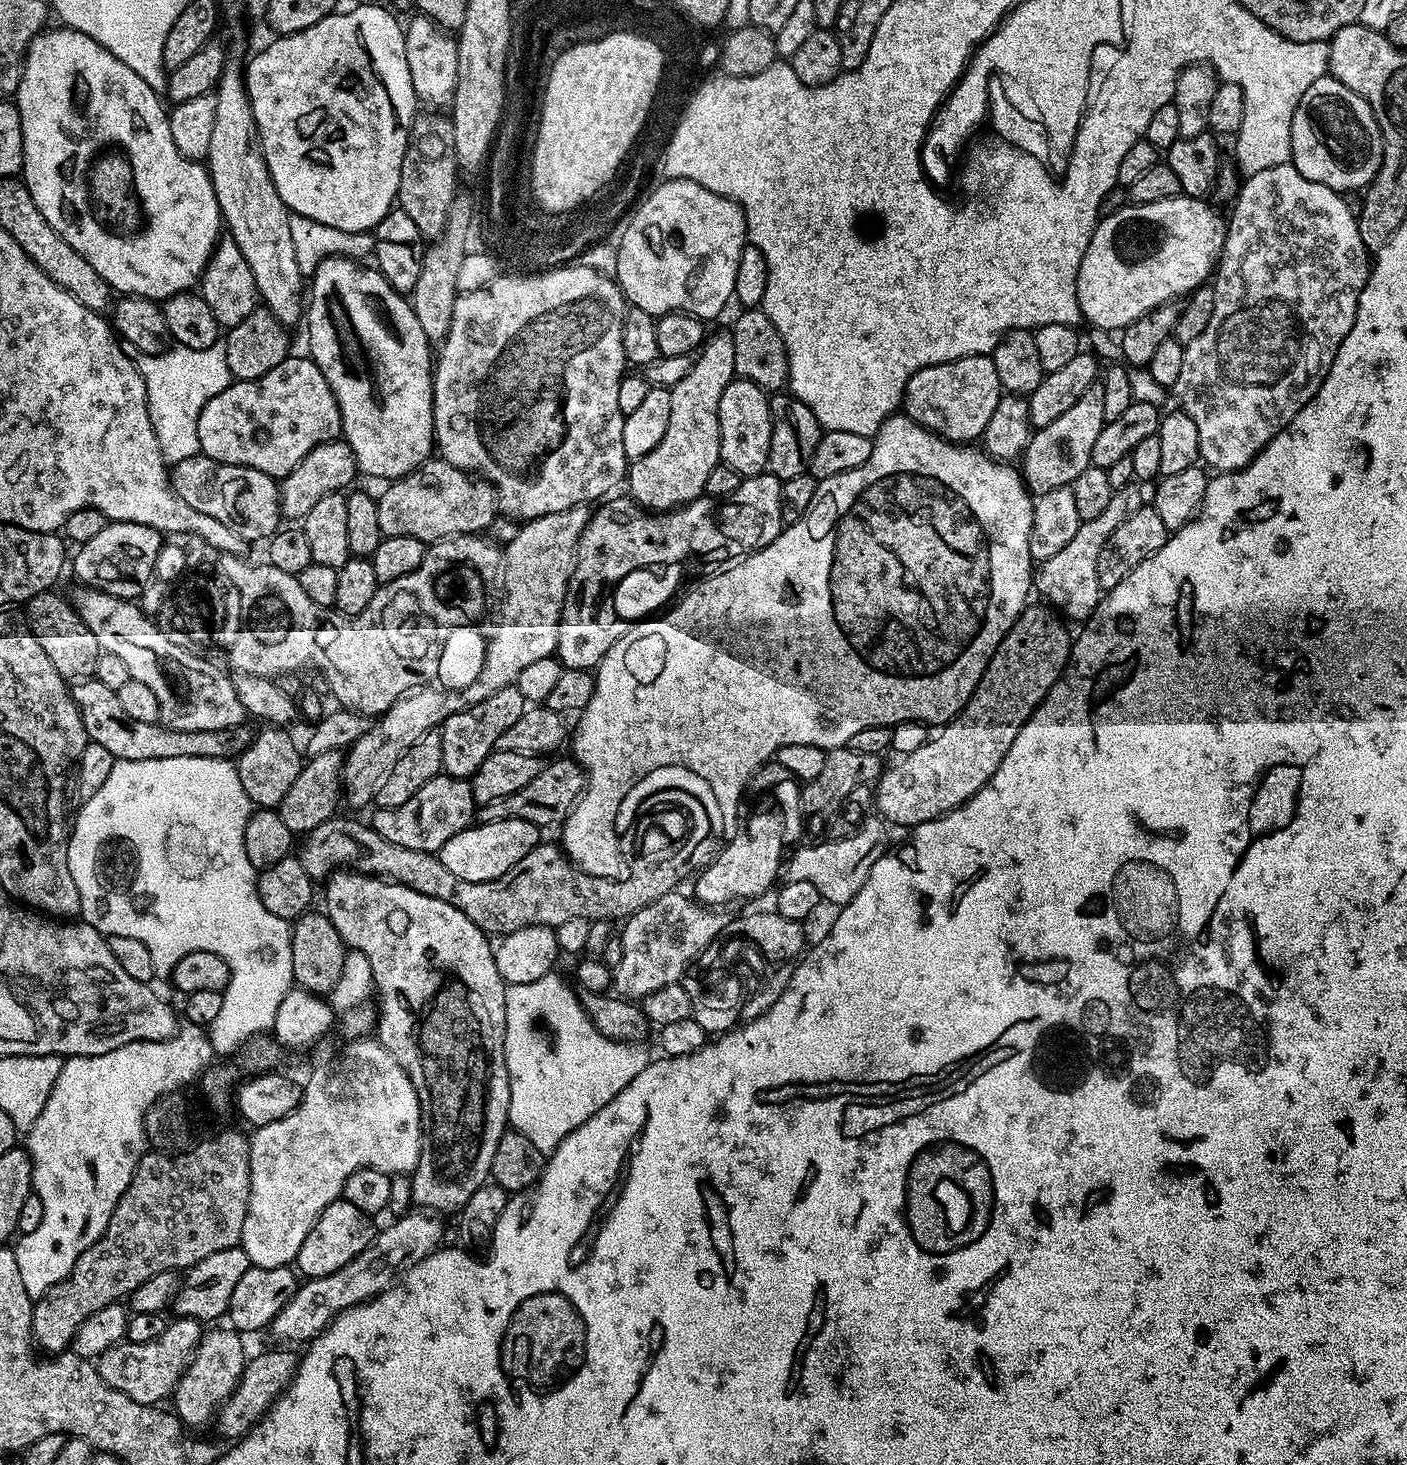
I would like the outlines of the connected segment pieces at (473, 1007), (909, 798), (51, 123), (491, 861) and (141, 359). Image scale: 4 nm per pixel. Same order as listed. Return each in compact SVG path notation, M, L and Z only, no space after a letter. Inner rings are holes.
M337 870L327 877L324 886L324 905L322 908L330 918L330 922L334 922L334 930L338 930L338 934L349 949L361 952L366 956L366 962L370 962L374 996L375 999L380 999L378 1019L374 1025L375 1035L380 1044L386 1046L386 1050L390 1050L390 1054L394 1054L398 1066L402 1066L406 1070L406 1074L418 1094L422 1131L420 1133L420 1161L417 1162L416 1169L410 1173L412 1203L421 1209L435 1210L440 1214L452 1211L455 1213L464 1207L470 1194L474 1194L474 1190L481 1188L489 1179L494 1150L508 1124L510 1090L508 1089L508 1071L504 1061L504 1027L506 1026L506 994L504 989L506 983L498 974L493 945L491 943L488 945L489 937L474 922L470 922L470 918L466 918L466 914L462 914L462 910L450 906L450 902L442 902L438 898L418 894L418 890L410 890L410 886L405 884L397 884L391 880L362 872ZM412 984L428 984L424 988L428 997L425 1000L412 1000Z
M1025 607L1014 626L1004 635L982 678L977 680L976 689L963 701L959 714L951 717L948 723L937 731L941 731L937 736L933 735L924 743L924 756L920 756L919 750L914 750L913 753L901 755L896 760L897 764L892 764L889 768L887 765L881 771L880 779L874 784L874 804L876 800L877 808L875 811L889 825L901 824L905 830L911 830L922 822L945 816L959 804L965 804L975 792L982 790L994 770L998 770L1002 758L1006 758L1006 750L1010 750L1010 742L1018 738L1018 730L1022 730L1024 723L1031 718L1033 710L1042 703L1064 673L1074 643L1073 637L1068 637L1068 632L1064 629L1065 621L1051 607L1032 607Z
M55 27L41 30L32 40L24 57L20 85L14 93L14 103L20 112L22 142L24 143L22 181L28 188L34 205L57 234L68 242L82 258L90 262L94 270L104 276L109 287L117 293L145 296L147 300L163 302L169 300L174 294L195 289L200 277L204 275L204 267L208 264L208 259L212 257L212 251L222 236L220 207L207 167L199 160L186 158L178 150L178 146L174 146L174 134L170 134L168 123L169 109L164 108L163 99L160 101L156 97L159 96L157 89L142 82L142 78L138 78L138 74L134 74L134 70L126 66L126 62L114 58L114 54L110 54L106 46L94 42L94 38L73 28Z
M511 816L488 824L473 823L472 827L454 834L454 838L440 848L438 855L450 874L458 874L458 878L466 882L490 882L494 878L502 878L506 870L522 862L522 858L526 858L526 854L530 854L541 840L541 829L522 818Z
M223 343L194 350L183 346L169 347L167 352L153 356L137 355L136 367L144 375L148 395L148 413L158 438L165 461L175 462L182 458L201 455L198 442L198 418L210 402L228 385L233 383L230 366L226 366L226 350Z

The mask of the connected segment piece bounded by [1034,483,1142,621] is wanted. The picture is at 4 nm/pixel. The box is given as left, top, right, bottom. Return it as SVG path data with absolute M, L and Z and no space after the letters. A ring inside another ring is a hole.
M1135 483L1128 484L1124 488L1117 488L1113 491L1110 503L1106 510L1098 514L1098 518L1090 518L1083 521L1074 534L1070 543L1058 550L1054 558L1043 561L1034 572L1034 592L1040 595L1045 605L1051 606L1061 617L1072 620L1087 621L1096 608L1100 605L1102 593L1098 586L1098 554L1102 554L1102 546L1106 546L1106 538L1134 514L1142 506L1140 492L1136 489ZM1069 616L1069 617L1068 617Z

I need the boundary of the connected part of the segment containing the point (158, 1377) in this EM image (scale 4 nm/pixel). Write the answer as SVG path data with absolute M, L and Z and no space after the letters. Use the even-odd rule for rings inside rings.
M176 1318L169 1323L168 1329L163 1334L154 1338L154 1342L118 1343L101 1356L95 1357L94 1363L98 1374L114 1390L134 1398L134 1402L156 1406L171 1397L176 1383L182 1378L189 1360L192 1359L192 1353L200 1344L201 1335L201 1321Z

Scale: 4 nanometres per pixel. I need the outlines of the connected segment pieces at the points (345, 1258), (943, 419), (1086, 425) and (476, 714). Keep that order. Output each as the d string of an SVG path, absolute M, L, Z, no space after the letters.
M343 1198L330 1202L326 1210L314 1222L310 1234L306 1234L306 1242L302 1242L302 1250L298 1250L294 1261L294 1268L301 1277L311 1278L334 1274L372 1244L377 1234L377 1225L372 1225L373 1217L369 1213L358 1210Z
M991 355L967 356L918 370L904 392L902 408L911 420L917 420L937 436L953 442L976 442L983 437L986 422L990 422L1001 395L998 370L994 370Z
M1099 382L1093 384L1062 418L1054 418L1050 426L1042 426L1032 433L1032 441L1023 454L1022 479L1029 493L1041 496L1046 490L1058 490L1069 487L1082 470L1090 467L1092 451L1098 434L1104 428L1106 421L1102 414L1102 386Z
M511 686L498 690L469 709L450 714L450 718L446 718L438 729L442 738L443 771L450 776L471 778L496 748L498 738L502 738L502 734L506 734L518 718L522 718L525 707L525 698L515 686Z

